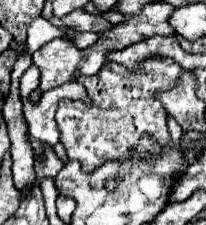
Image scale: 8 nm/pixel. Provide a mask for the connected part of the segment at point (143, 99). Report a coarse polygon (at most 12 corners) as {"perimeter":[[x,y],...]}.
{"perimeter":[[152,57],[78,77],[90,105],[56,109],[82,169],[128,161],[146,135],[172,145],[158,93],[182,67]]}

